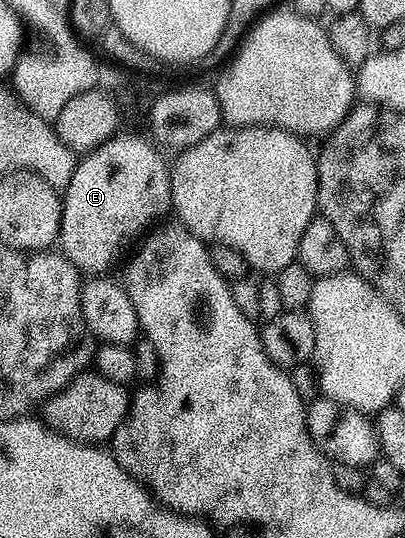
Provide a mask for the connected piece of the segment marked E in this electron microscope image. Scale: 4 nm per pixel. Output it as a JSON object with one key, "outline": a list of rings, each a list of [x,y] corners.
{"outline":[[[124,132],[103,142],[92,152],[82,155],[78,159],[70,184],[63,191],[59,248],[82,274],[108,273],[108,268],[120,258],[121,251],[133,239],[136,241],[150,225],[160,221],[164,217],[161,215],[165,211],[168,213],[173,203],[169,177],[171,168],[167,160],[165,164],[164,158],[156,152],[158,149],[148,139],[145,141],[141,136],[132,136],[131,133]]]}

